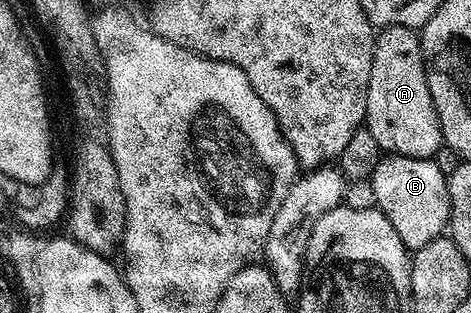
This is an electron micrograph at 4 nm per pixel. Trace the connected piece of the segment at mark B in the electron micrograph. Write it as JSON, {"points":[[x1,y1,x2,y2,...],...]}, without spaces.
{"points":[[386,154,376,164,369,177,376,188,377,209,396,228,396,236,413,252,424,248,432,240,443,237,450,220,450,197,446,183,448,176,429,158,413,158]]}

